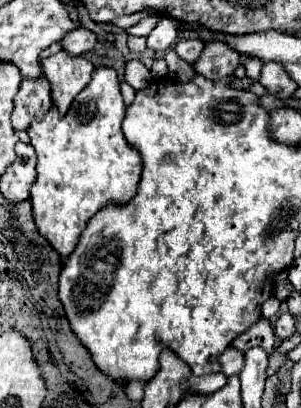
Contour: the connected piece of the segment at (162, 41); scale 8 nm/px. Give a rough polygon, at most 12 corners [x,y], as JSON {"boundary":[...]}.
{"boundary":[[160,16],[148,36],[148,48],[168,50],[178,36],[180,22]]}

